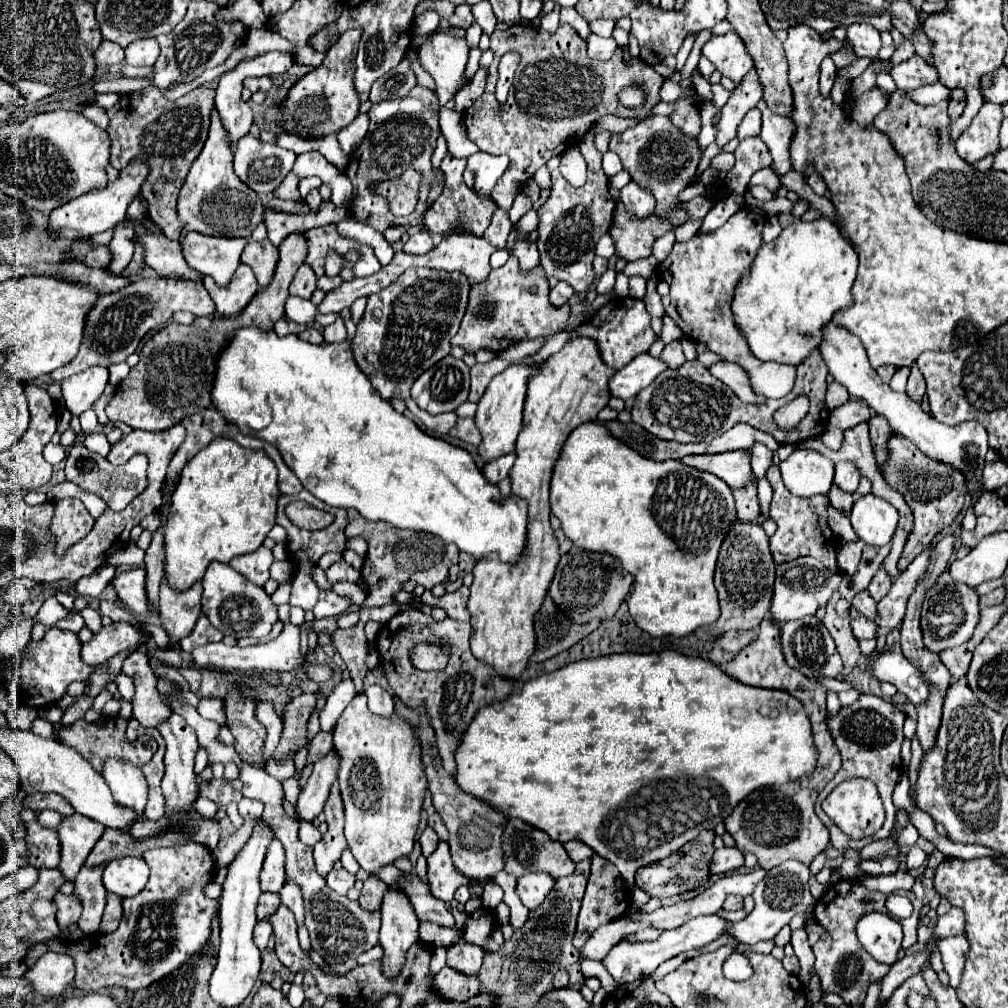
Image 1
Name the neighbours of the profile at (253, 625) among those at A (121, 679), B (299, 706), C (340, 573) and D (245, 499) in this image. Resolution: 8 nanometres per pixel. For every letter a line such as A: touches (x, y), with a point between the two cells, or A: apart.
A: apart
B: apart
C: apart
D: touches (210, 563)

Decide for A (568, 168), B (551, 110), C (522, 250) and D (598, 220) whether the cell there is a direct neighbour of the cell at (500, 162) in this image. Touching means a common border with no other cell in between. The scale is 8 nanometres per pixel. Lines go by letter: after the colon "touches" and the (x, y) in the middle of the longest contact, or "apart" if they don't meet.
A: apart
B: touches (505, 168)
C: apart
D: apart

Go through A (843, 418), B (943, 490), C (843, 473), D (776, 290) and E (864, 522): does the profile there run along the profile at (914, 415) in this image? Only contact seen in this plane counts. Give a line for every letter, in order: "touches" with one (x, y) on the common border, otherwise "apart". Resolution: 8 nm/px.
A: touches (862, 400)
B: touches (935, 459)
C: apart
D: touches (823, 334)
E: apart

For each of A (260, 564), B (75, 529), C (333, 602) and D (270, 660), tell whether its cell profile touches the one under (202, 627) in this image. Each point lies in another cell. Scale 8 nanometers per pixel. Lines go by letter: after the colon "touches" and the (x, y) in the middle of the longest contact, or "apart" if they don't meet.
A: apart
B: apart
C: apart
D: touches (205, 644)

